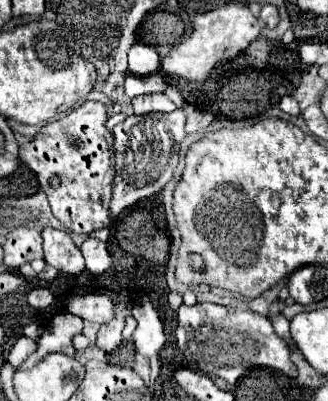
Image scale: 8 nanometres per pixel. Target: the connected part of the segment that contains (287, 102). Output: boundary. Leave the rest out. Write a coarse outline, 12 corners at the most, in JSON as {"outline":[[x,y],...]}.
{"outline":[[283,96],[279,106],[291,116],[299,116],[299,104],[293,96]]}

